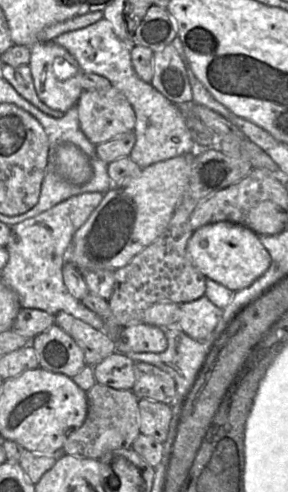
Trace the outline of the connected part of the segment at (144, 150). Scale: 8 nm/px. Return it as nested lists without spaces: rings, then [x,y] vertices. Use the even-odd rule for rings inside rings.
[[[103,17],[96,23],[64,33],[52,41],[64,47],[76,59],[84,73],[93,73],[107,78],[112,86],[127,98],[136,115],[133,129],[136,141],[129,155],[132,161],[144,168],[181,154],[184,148],[191,148],[193,139],[186,127],[185,115],[178,105],[136,74],[131,62],[131,46],[116,36],[109,20]],[[94,37],[102,39],[99,50],[94,50],[90,45],[90,40]]]

